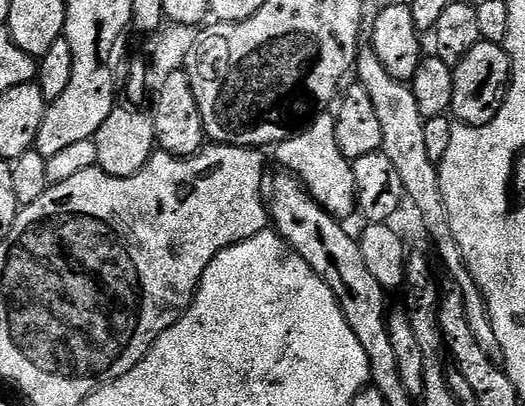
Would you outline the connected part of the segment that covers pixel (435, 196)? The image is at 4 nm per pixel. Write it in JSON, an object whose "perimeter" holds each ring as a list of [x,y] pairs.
{"perimeter":[[[369,46],[360,47],[356,54],[353,76],[361,86],[365,86],[369,99],[373,101],[377,119],[381,121],[381,138],[383,139],[381,150],[393,161],[393,166],[401,177],[403,195],[410,203],[411,200],[415,203],[415,208],[419,211],[419,216],[423,219],[423,224],[427,227],[427,232],[431,235],[431,240],[435,243],[435,248],[439,251],[439,256],[443,259],[452,282],[455,283],[452,285],[463,296],[465,319],[469,321],[469,326],[473,330],[473,339],[485,354],[485,358],[489,358],[498,366],[502,365],[501,342],[497,342],[497,334],[493,334],[493,326],[487,313],[487,303],[469,266],[463,261],[459,243],[457,238],[453,238],[453,230],[449,226],[449,214],[445,210],[445,202],[441,194],[439,169],[436,161],[431,160],[427,153],[424,118],[421,109],[417,106],[417,98],[413,98],[410,83],[393,78],[393,74],[385,70],[381,58],[377,58],[377,54]]]}

